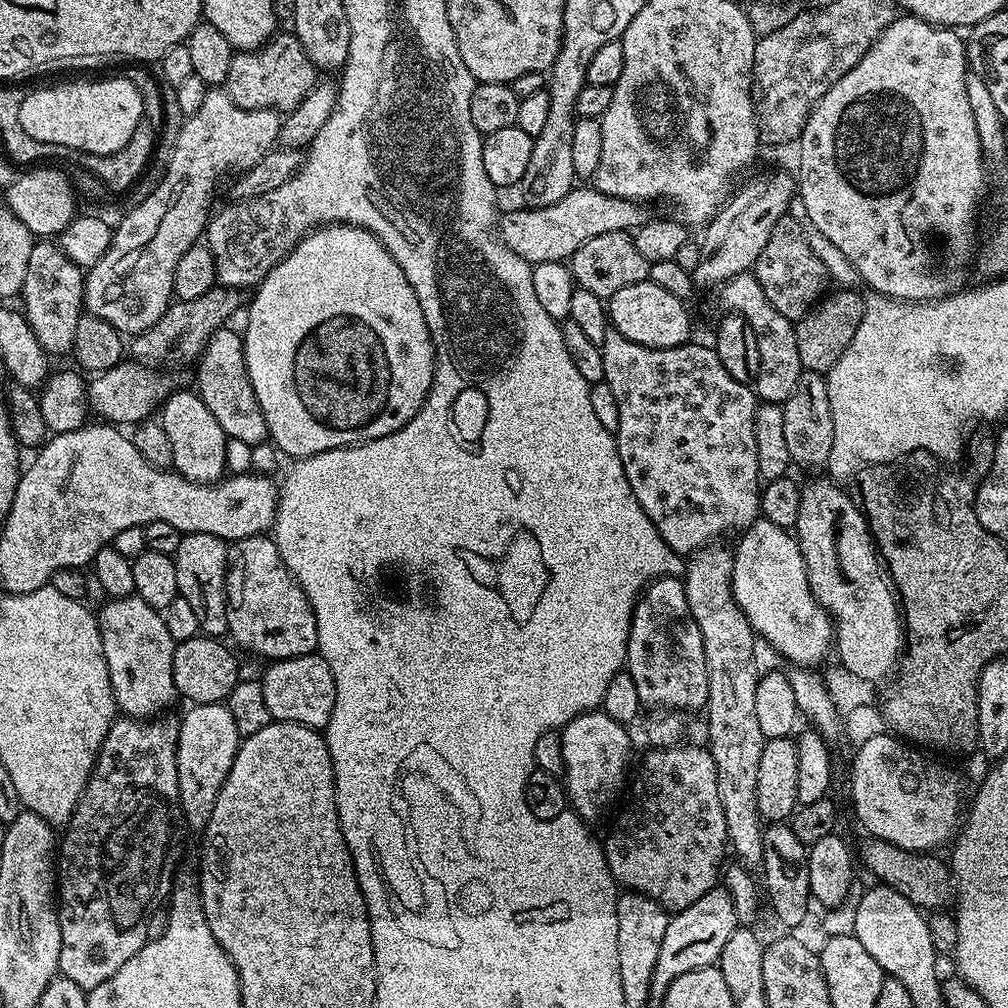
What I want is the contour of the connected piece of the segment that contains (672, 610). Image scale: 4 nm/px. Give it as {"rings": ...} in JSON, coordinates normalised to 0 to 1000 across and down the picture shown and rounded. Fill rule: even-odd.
{"rings":[[[657,571],[636,587],[627,604],[621,665],[629,673],[640,703],[655,702],[651,704],[666,704],[671,708],[701,703],[700,645],[696,641],[696,625],[692,625],[692,617],[688,617],[688,609],[685,609],[681,597],[678,574]]]}

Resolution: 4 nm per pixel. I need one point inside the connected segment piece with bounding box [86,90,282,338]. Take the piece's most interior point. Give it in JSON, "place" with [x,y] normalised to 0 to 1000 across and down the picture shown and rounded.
{"place":[130,283]}

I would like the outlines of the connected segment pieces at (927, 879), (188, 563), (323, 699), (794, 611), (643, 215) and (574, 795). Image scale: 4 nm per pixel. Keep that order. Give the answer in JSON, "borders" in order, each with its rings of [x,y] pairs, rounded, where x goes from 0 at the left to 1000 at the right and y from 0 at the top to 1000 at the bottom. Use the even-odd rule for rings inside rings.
{"borders":[[[[858,832],[858,837],[851,841],[851,853],[865,869],[870,869],[872,876],[879,881],[891,883],[895,891],[909,898],[914,903],[937,903],[945,896],[946,874],[941,858],[932,853],[929,847],[914,847],[895,843],[878,833]],[[925,901],[925,902],[921,902]]],[[[188,528],[180,531],[174,550],[177,585],[185,598],[191,603],[196,613],[199,628],[204,631],[222,633],[226,631],[226,614],[224,613],[224,569],[226,568],[226,545],[223,537],[212,530]]],[[[316,649],[271,655],[265,660],[262,671],[257,672],[260,681],[260,692],[264,696],[264,704],[268,704],[271,715],[292,716],[302,718],[305,722],[324,723],[327,708],[331,708],[333,682],[331,669],[327,669],[327,661]]],[[[752,514],[747,520],[739,524],[737,528],[733,529],[732,536],[734,536],[734,541],[729,541],[728,544],[728,555],[726,558],[726,588],[730,594],[730,599],[736,605],[736,609],[740,609],[740,613],[744,617],[747,628],[751,632],[759,634],[760,637],[764,637],[764,641],[773,648],[775,652],[780,656],[783,655],[783,660],[793,661],[795,663],[809,664],[812,660],[816,657],[817,650],[823,647],[823,644],[827,639],[827,620],[825,617],[825,612],[818,607],[817,602],[813,600],[812,596],[808,593],[808,589],[804,585],[802,580],[802,574],[800,573],[800,558],[796,554],[796,546],[794,545],[794,540],[791,538],[789,531],[783,525],[777,524],[776,522],[768,522],[768,518],[763,516]]],[[[568,185],[562,196],[554,196],[554,200],[546,204],[515,205],[495,215],[494,233],[499,242],[510,248],[510,252],[527,263],[551,258],[566,259],[577,240],[593,236],[593,232],[626,231],[645,217],[645,210],[639,207],[642,205],[638,201],[597,192],[590,185]]],[[[597,704],[579,706],[555,723],[560,752],[558,774],[566,801],[576,813],[586,815],[590,810],[597,809],[610,796],[611,789],[620,785],[625,770],[623,753],[627,750],[627,734],[623,726],[620,719],[609,716],[609,712]]]]}

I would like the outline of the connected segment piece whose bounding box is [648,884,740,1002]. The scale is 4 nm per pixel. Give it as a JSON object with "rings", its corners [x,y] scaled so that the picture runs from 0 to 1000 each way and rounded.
{"rings":[[[714,877],[692,891],[691,895],[687,895],[681,903],[668,906],[661,919],[661,928],[657,931],[657,942],[653,942],[644,993],[654,994],[669,970],[677,970],[677,966],[685,966],[685,962],[707,959],[713,953],[716,938],[720,938],[724,927],[728,927],[733,917],[722,882]]]}

